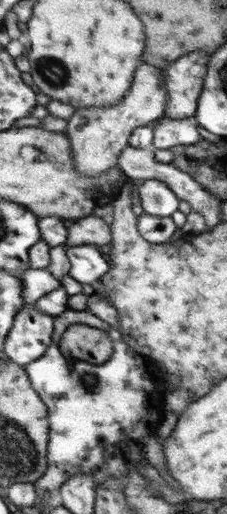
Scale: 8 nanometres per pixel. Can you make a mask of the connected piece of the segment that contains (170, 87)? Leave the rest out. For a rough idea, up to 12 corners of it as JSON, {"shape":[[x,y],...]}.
{"shape":[[211,55],[142,62],[114,105],[77,109],[75,170],[120,168],[135,129],[195,116]]}

